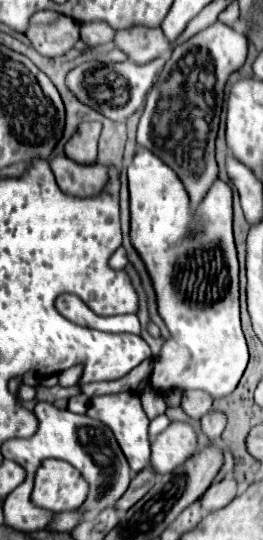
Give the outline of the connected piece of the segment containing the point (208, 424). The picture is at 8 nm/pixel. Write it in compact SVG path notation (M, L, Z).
M212 410L212 412L208 412L208 414L202 416L200 426L202 426L202 432L210 440L216 440L216 438L220 438L220 434L222 434L222 430L226 426L226 414L218 412L218 410Z

